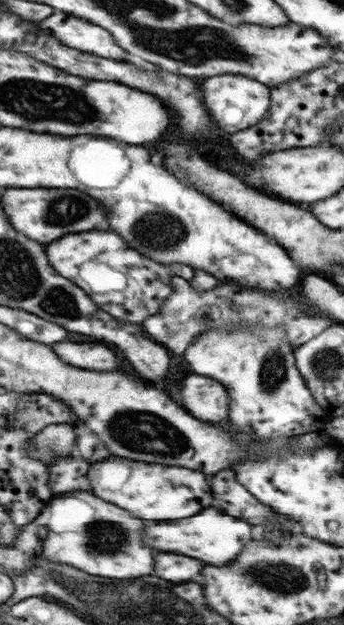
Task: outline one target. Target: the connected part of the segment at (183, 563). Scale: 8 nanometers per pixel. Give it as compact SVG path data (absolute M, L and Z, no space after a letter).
M160 553L160 561L156 561L156 577L164 577L164 581L182 583L182 581L197 580L202 563L192 557L176 555L176 553Z

